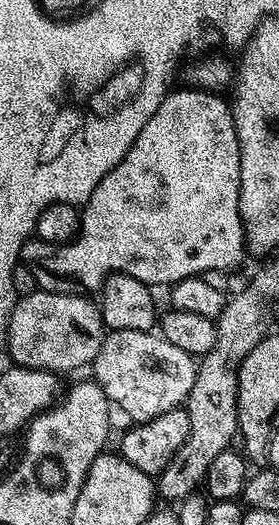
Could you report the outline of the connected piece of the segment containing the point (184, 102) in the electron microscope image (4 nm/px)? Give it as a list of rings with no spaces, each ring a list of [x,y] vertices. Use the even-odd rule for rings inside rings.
[[[198,88],[190,89],[191,90],[172,89],[170,93],[168,93],[167,97],[163,99],[163,103],[157,108],[157,112],[153,112],[153,116],[149,116],[149,124],[145,124],[145,128],[141,128],[141,136],[137,136],[137,140],[133,140],[133,148],[129,148],[129,152],[125,152],[125,156],[119,161],[117,168],[113,168],[105,176],[105,180],[101,180],[101,184],[97,184],[93,196],[89,196],[89,200],[85,204],[85,234],[87,230],[87,242],[68,240],[62,244],[56,244],[53,242],[44,242],[42,238],[32,236],[23,243],[23,247],[19,253],[19,262],[27,266],[29,272],[33,272],[33,280],[37,280],[40,290],[51,290],[55,294],[82,295],[91,292],[87,290],[99,292],[102,291],[103,281],[105,281],[112,272],[128,274],[137,280],[147,283],[147,285],[152,288],[158,288],[158,286],[167,288],[186,278],[206,275],[208,270],[234,271],[234,266],[237,265],[242,258],[245,258],[243,221],[239,215],[241,152],[239,151],[237,128],[233,124],[231,107],[228,99],[226,97],[223,99],[223,96],[220,96],[218,93]]]

